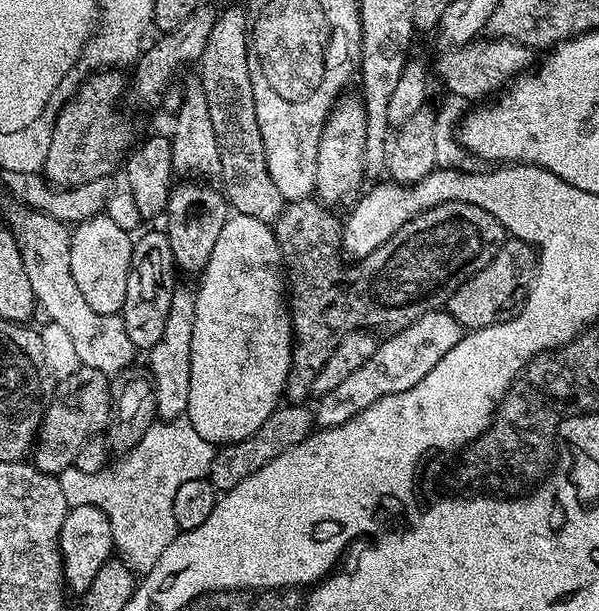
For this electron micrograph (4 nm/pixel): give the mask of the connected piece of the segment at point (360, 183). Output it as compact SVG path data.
M341 95L332 105L332 112L322 126L322 136L318 142L314 196L329 210L351 209L360 200L366 184L362 164L366 141L366 110L359 95L348 95Z

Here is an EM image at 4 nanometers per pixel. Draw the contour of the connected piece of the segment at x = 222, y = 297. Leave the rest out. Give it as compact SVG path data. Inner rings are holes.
M229 215L218 240L214 244L213 252L210 254L209 262L199 277L200 288L195 289L196 313L194 314L194 338L190 342L190 398L188 399L188 410L186 418L206 438L206 442L223 446L242 442L242 438L250 438L266 418L276 408L281 407L282 397L276 393L276 352L278 350L292 350L294 337L292 335L292 318L290 315L290 304L286 299L286 280L282 275L282 261L280 259L280 247L276 241L276 234L271 223L260 221L258 218Z

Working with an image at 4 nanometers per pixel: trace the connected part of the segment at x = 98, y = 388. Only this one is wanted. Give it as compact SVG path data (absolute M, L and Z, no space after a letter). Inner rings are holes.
M80 365L74 374L57 381L32 452L32 463L40 472L58 476L62 470L73 467L82 446L105 429L114 399L109 380L107 373Z

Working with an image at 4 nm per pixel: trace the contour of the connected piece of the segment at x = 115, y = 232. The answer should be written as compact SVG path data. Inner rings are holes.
M105 214L92 216L75 225L70 235L70 274L74 274L74 282L78 282L78 290L82 290L82 298L86 298L86 302L90 302L90 307L98 310L98 314L117 315L126 302L126 278L130 270L133 237Z

